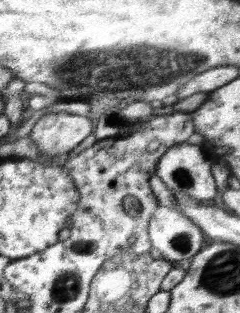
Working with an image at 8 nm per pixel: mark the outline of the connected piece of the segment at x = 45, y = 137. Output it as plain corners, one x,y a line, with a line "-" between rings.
56,109
38,119
29,138
38,147
40,159
48,161
69,153
92,130
90,118

